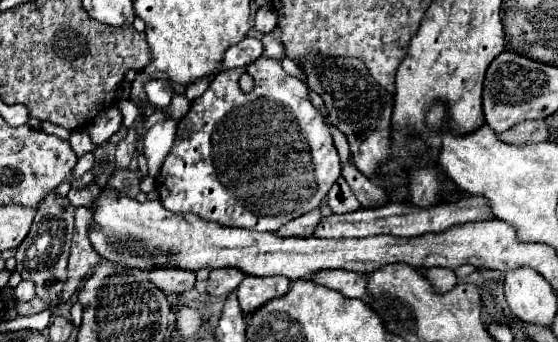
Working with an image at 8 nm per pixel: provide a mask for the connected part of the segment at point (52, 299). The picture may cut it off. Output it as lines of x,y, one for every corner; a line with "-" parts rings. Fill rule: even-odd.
50,192
40,202
34,222
30,226
30,234
24,238
24,242
18,246
16,252
18,262
16,270
22,274
24,280
32,280
36,284
36,296
52,306
60,304
60,292
66,282
72,232
74,232
74,206
68,202
68,198
60,198
54,192

